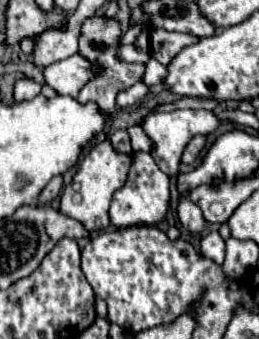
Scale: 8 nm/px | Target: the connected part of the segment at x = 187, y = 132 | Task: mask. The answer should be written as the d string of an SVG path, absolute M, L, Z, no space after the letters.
M172 110L172 112L156 112L156 114L150 114L142 128L144 132L156 142L156 150L152 152L154 160L158 162L158 168L168 174L168 176L174 176L178 172L178 166L180 166L180 156L186 148L186 144L190 142L192 136L196 134L210 134L214 132L216 128L220 126L220 120L218 116L212 112L212 110Z

